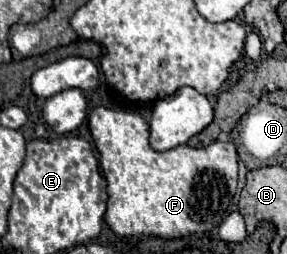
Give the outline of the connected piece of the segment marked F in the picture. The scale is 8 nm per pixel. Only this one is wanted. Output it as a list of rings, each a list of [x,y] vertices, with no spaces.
[[[105,106],[95,108],[89,114],[89,130],[99,150],[99,162],[107,178],[107,212],[105,222],[117,236],[161,236],[177,238],[189,232],[213,230],[229,212],[231,200],[237,190],[237,150],[233,142],[215,140],[207,148],[185,146],[177,150],[157,152],[149,144],[149,124],[141,114],[111,110]]]

